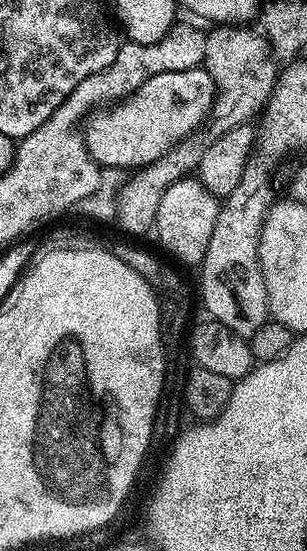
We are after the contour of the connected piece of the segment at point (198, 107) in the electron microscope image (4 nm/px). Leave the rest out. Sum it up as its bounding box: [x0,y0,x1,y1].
[85,67,215,169]

